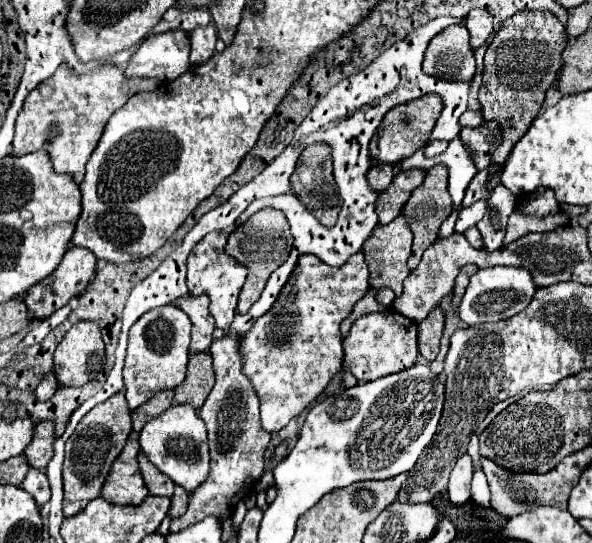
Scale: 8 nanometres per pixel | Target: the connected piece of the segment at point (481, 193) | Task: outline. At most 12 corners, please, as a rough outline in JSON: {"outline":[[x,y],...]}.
{"outline":[[478,170],[466,188],[462,206],[488,198],[486,170]]}

